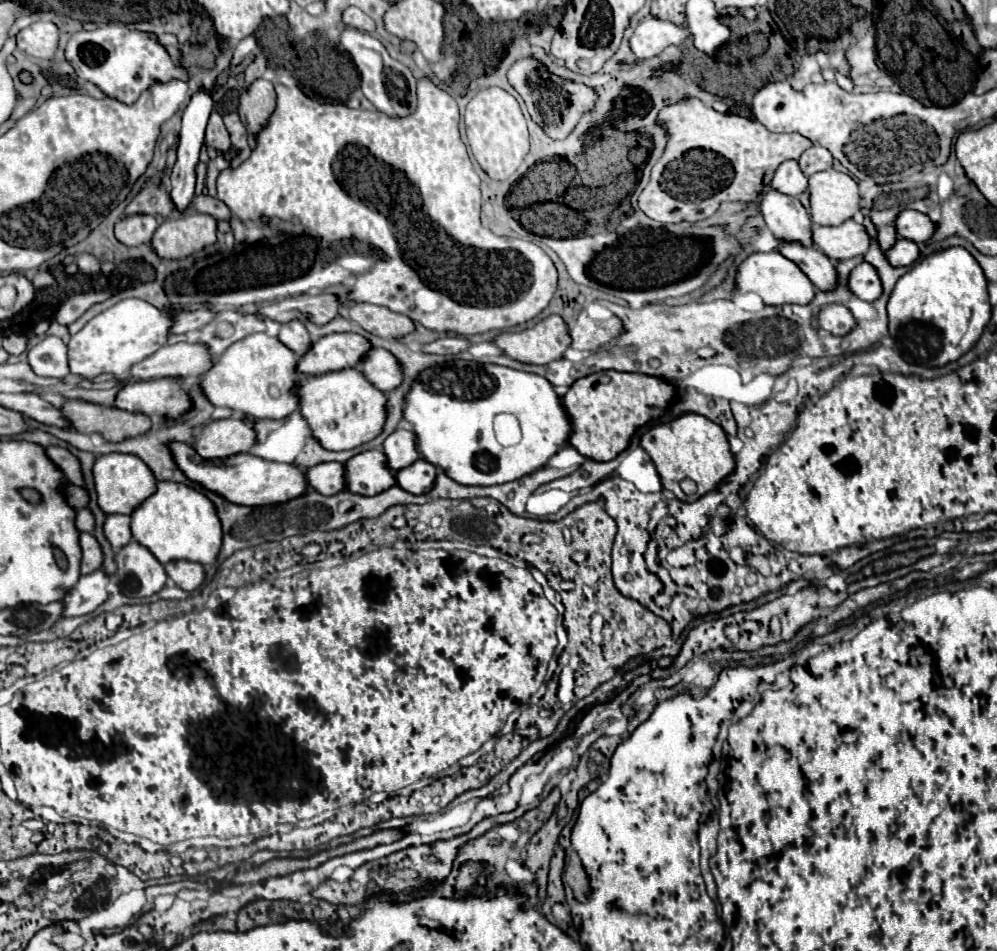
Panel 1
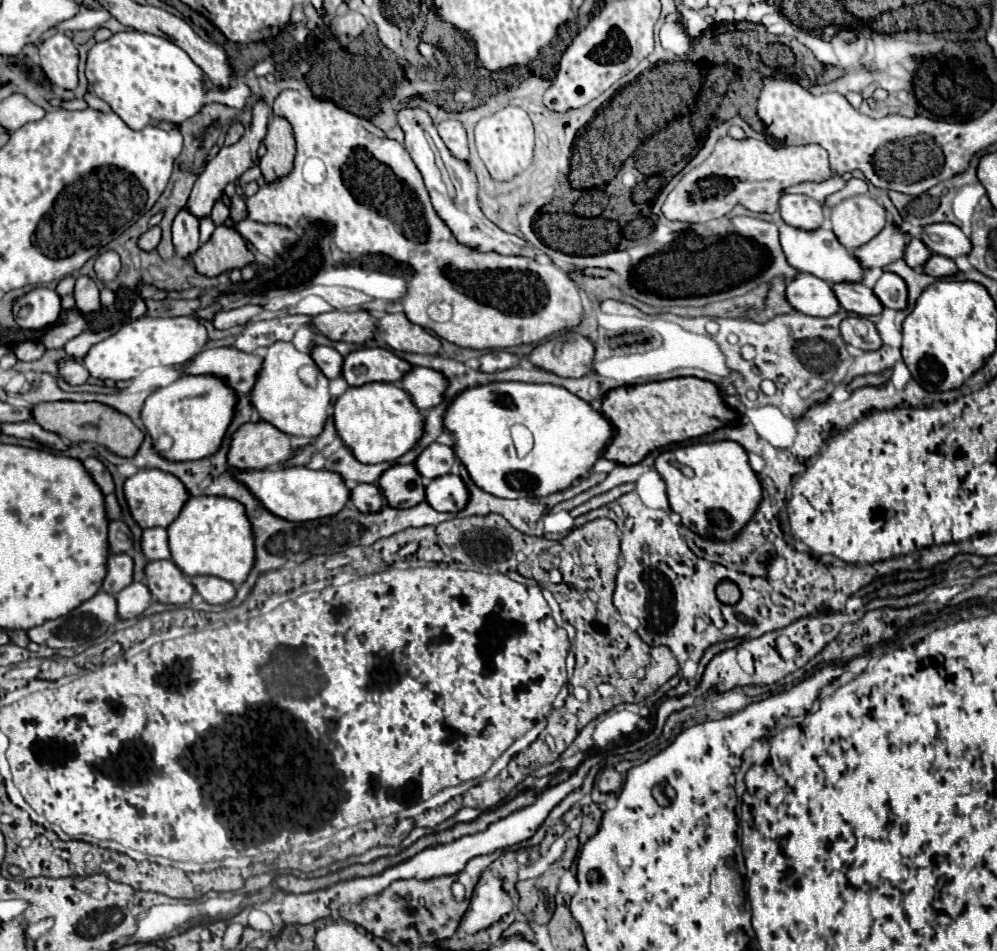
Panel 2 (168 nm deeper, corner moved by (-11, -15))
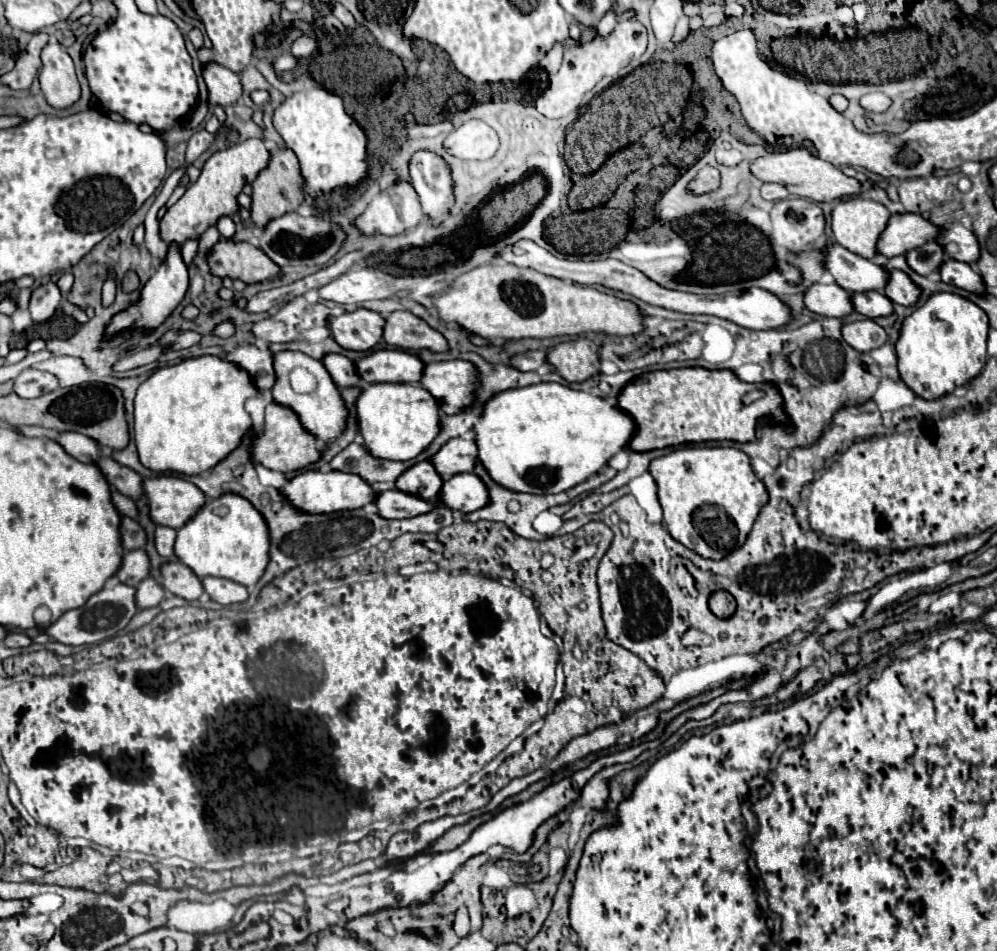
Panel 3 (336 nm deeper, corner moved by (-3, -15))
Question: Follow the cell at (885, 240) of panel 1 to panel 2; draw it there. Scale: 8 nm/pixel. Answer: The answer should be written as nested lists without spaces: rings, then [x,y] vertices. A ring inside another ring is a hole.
[[[913,238],[913,240],[909,240],[907,242],[907,246],[905,246],[905,262],[907,262],[907,266],[911,266],[911,268],[921,268],[923,264],[925,264],[925,260],[929,258],[929,250],[927,250],[927,246],[919,240],[919,238]]]

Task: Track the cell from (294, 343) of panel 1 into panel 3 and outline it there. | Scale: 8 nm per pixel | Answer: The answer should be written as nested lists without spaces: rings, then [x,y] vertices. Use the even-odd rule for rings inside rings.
[[[329,354],[323,360],[325,368],[329,370],[329,374],[333,376],[335,384],[345,388],[345,386],[357,386],[359,384],[359,374],[355,372],[355,362],[349,360],[347,356],[341,354]]]

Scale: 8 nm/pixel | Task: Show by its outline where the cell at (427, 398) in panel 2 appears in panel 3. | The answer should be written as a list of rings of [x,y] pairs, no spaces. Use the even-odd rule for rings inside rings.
[[[449,360],[449,362],[437,362],[427,364],[423,370],[421,384],[431,392],[433,398],[439,400],[443,414],[459,414],[463,408],[473,406],[475,392],[479,388],[479,370],[473,362],[467,360]]]

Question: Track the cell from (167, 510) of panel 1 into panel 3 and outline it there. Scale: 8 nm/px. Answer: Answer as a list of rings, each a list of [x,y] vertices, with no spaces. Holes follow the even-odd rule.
[[[229,492],[209,500],[183,528],[177,530],[175,556],[199,578],[217,576],[239,582],[243,586],[251,586],[263,576],[267,568],[267,548],[269,532],[263,516],[247,498]]]

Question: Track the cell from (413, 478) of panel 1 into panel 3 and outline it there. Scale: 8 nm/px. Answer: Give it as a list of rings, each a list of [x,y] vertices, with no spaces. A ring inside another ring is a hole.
[[[465,472],[465,474],[453,476],[443,484],[439,500],[449,508],[455,508],[467,514],[489,504],[489,490],[477,474]]]

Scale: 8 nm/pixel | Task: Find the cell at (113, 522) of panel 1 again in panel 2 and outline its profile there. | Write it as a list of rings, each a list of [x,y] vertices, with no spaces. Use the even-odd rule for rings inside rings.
[[[147,528],[141,534],[141,552],[147,560],[169,558],[167,530],[165,528]]]

